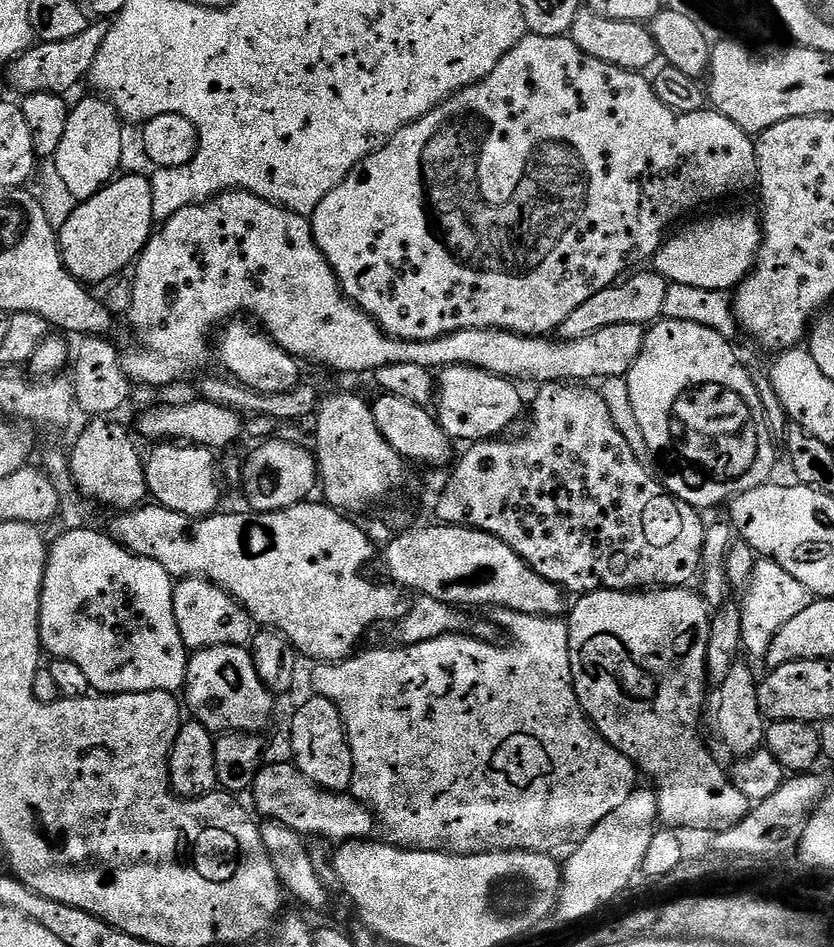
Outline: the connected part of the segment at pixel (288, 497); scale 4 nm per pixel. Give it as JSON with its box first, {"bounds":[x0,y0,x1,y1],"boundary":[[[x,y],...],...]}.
{"bounds":[244,440,319,512],"boundary":[[[272,440],[260,445],[248,458],[244,468],[244,492],[253,512],[277,512],[305,503],[319,481],[315,455],[292,442]]]}

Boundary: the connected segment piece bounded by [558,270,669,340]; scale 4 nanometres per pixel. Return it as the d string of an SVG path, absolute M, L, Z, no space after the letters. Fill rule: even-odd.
M636 270L627 278L610 285L606 290L598 290L594 298L589 298L562 322L558 332L565 340L581 340L603 328L619 324L651 325L663 317L663 303L666 301L668 281L655 270Z

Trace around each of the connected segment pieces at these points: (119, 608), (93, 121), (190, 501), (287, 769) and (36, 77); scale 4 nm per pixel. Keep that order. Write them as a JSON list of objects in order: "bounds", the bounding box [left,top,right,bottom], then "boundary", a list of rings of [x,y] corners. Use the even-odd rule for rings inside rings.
[{"bounds":[40,527,189,696],"boundary":[[[95,527],[69,528],[61,531],[61,536],[51,541],[48,550],[48,563],[44,565],[44,585],[40,595],[40,639],[44,644],[43,651],[49,652],[49,657],[58,660],[69,660],[74,662],[90,678],[92,692],[106,696],[117,696],[118,694],[130,694],[131,692],[170,692],[179,693],[184,687],[184,679],[188,677],[189,649],[182,642],[182,634],[178,634],[178,622],[174,618],[174,598],[172,589],[174,578],[163,568],[158,566],[150,558],[135,556],[128,549],[117,544],[115,539],[107,531],[95,532]]]},{"bounds":[54,94,125,202],"boundary":[[[96,94],[91,95],[78,101],[69,111],[66,131],[62,133],[62,143],[54,157],[56,176],[76,202],[94,198],[94,194],[112,183],[121,171],[120,159],[124,156],[125,125],[120,115],[107,100]]]},{"bounds":[144,442,221,518],"boundary":[[[160,442],[153,448],[156,449],[152,457],[147,457],[144,465],[144,477],[148,483],[148,496],[155,503],[161,508],[197,518],[211,516],[221,507],[220,476],[216,473],[217,453],[213,449],[187,442]]]},{"bounds":[250,762,378,842],"boundary":[[[291,762],[265,763],[255,780],[251,781],[250,788],[252,800],[256,803],[255,811],[260,811],[265,821],[290,826],[290,830],[299,832],[305,838],[323,838],[333,842],[366,840],[378,828],[375,816],[361,800],[351,794],[320,788]]]},{"bounds":[8,22,109,97],"boundary":[[[104,22],[89,23],[78,38],[66,38],[66,42],[37,43],[26,52],[20,53],[11,61],[8,68],[8,84],[21,97],[34,94],[54,94],[64,96],[79,80],[83,81],[92,69],[94,58],[100,53],[100,47],[107,36],[109,25]]]}]

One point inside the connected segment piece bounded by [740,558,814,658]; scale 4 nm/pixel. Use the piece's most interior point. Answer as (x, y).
(771, 598)

